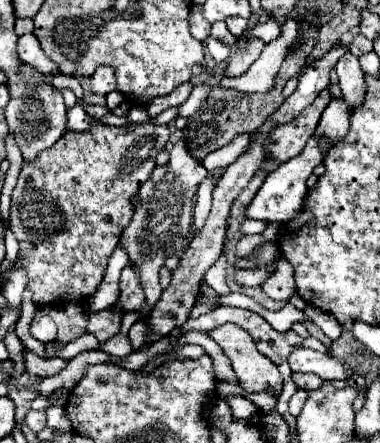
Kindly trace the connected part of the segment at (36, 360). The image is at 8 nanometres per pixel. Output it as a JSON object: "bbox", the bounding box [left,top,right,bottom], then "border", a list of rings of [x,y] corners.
{"bbox":[24,350,62,376],"border":[[[30,350],[28,354],[24,354],[24,358],[26,358],[26,372],[32,376],[54,376],[56,372],[62,370],[62,360],[42,360]]]}

